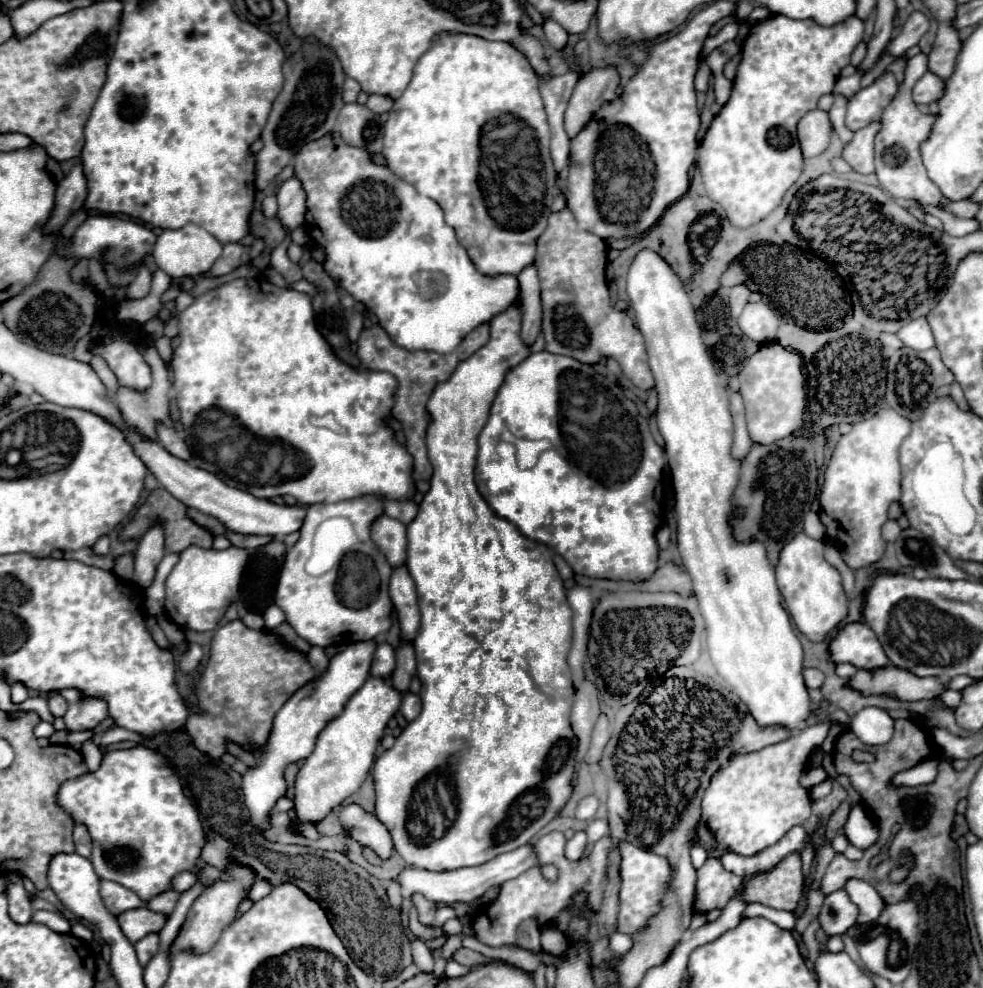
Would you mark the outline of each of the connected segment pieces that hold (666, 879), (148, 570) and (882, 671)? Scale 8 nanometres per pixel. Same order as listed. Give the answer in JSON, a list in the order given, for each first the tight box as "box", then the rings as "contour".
[{"box":[619,842,671,934],"contour":[[[623,842],[621,846],[621,912],[619,912],[619,932],[635,934],[647,926],[649,916],[659,910],[661,896],[665,894],[671,882],[671,866],[663,856],[657,856],[649,850],[637,848],[633,844]]]},{"box":[133,524,165,588],"contour":[[[155,524],[151,530],[147,530],[143,534],[143,538],[139,540],[137,552],[135,552],[135,576],[133,580],[141,586],[141,588],[149,588],[157,566],[161,562],[161,558],[165,556],[165,536],[163,536],[163,528],[159,524]]]},{"box":[849,664,947,700],"contour":[[[887,664],[883,668],[875,668],[875,672],[859,670],[851,680],[849,686],[867,694],[891,694],[899,700],[923,700],[923,698],[937,698],[945,692],[947,684],[939,678],[919,678],[913,672],[895,668]]]}]

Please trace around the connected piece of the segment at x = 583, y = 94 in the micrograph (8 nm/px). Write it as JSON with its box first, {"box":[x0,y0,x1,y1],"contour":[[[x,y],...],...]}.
{"box":[565,66,619,138],"contour":[[[615,66],[591,68],[577,80],[573,96],[565,112],[565,130],[573,138],[593,116],[593,112],[607,100],[617,96],[619,72]]]}

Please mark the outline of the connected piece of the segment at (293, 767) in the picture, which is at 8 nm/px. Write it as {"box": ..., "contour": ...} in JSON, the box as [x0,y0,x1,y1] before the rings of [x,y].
{"box":[285,762,301,798],"contour":[[[293,762],[285,768],[285,780],[287,780],[287,798],[293,798],[293,792],[295,792],[295,776],[301,768],[301,762]]]}

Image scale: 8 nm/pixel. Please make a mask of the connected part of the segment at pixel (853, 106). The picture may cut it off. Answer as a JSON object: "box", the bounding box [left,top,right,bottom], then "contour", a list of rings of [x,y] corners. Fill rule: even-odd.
{"box":[845,74,897,132],"contour":[[[883,74],[871,86],[859,90],[847,104],[845,126],[853,132],[865,128],[867,124],[881,118],[885,106],[897,94],[897,80],[893,74]]]}

